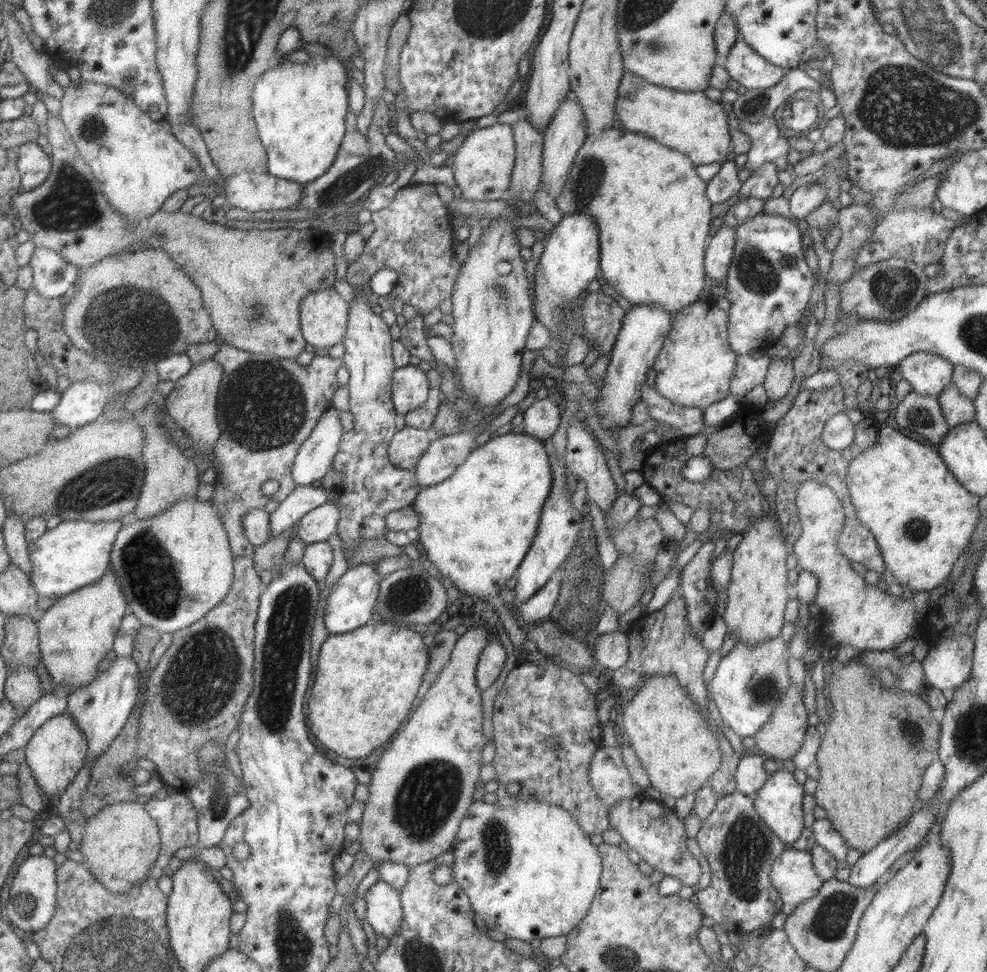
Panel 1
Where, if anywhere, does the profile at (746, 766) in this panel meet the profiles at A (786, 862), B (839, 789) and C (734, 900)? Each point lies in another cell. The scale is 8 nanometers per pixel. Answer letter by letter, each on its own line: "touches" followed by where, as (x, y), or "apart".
A: apart
B: apart
C: touches (744, 794)

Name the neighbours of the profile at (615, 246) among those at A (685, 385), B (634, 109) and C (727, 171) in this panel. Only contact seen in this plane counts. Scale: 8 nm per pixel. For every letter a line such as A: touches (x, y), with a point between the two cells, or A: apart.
A: touches (685, 305)
B: touches (661, 144)
C: touches (705, 195)

